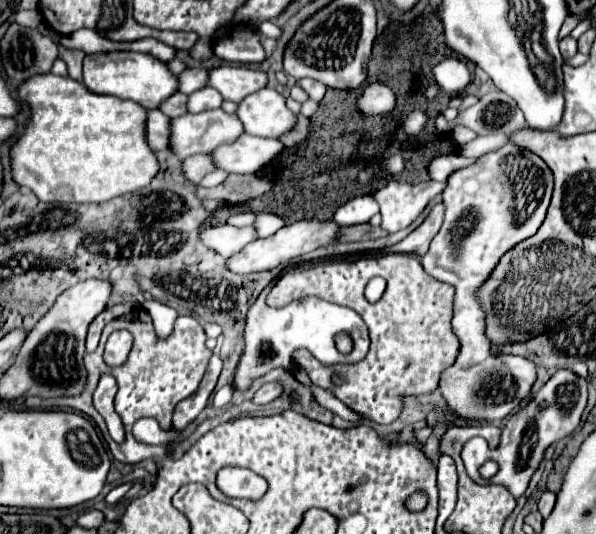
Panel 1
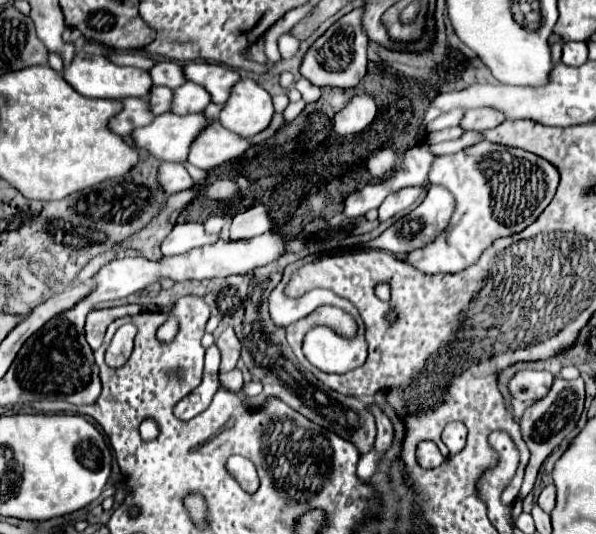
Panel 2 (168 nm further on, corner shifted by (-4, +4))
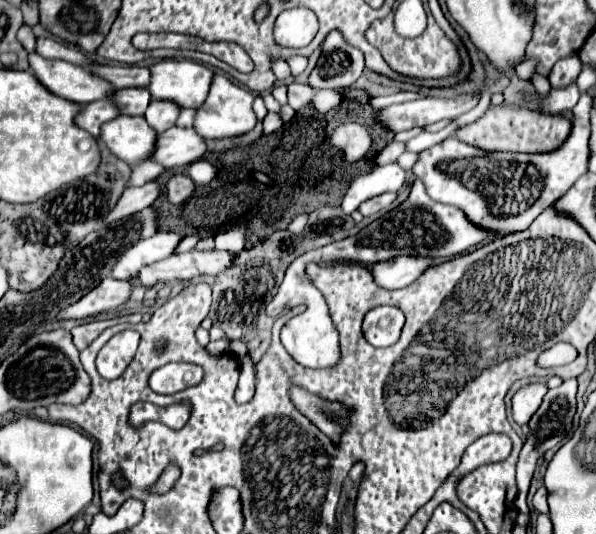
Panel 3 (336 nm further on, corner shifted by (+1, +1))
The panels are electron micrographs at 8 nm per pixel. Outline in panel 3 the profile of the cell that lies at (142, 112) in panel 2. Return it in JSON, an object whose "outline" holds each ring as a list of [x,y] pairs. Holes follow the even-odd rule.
{"outline":[[[97,100],[97,102],[85,104],[75,122],[83,130],[87,130],[91,136],[99,138],[101,136],[101,126],[109,120],[115,120],[117,116],[121,116],[121,112],[119,112],[119,108],[113,100]]]}

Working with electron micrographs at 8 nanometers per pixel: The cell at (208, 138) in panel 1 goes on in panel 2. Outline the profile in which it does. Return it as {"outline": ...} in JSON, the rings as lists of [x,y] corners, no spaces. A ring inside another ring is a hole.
{"outline":[[[162,113],[162,115],[156,115],[150,125],[146,125],[142,129],[134,129],[134,133],[130,137],[132,137],[136,149],[146,149],[158,161],[186,161],[192,139],[206,125],[208,125],[208,121],[206,121],[206,117],[202,113],[182,115],[182,117],[180,115],[174,115],[174,113]]]}

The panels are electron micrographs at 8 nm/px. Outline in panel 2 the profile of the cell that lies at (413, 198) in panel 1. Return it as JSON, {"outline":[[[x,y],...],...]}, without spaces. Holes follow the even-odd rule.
{"outline":[[[406,187],[406,189],[400,189],[400,191],[396,191],[396,193],[390,193],[390,195],[382,201],[382,205],[378,207],[378,219],[380,219],[380,221],[386,221],[386,219],[390,219],[392,215],[396,215],[398,211],[408,209],[408,207],[416,201],[416,197],[418,197],[420,193],[422,193],[420,187]]]}

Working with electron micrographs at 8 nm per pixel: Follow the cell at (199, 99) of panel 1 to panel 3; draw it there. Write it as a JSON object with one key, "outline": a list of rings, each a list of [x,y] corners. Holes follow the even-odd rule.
{"outline":[[[155,100],[153,104],[149,104],[145,120],[149,120],[149,126],[155,128],[157,132],[165,132],[175,126],[179,112],[181,112],[179,104],[173,104],[171,100]]]}

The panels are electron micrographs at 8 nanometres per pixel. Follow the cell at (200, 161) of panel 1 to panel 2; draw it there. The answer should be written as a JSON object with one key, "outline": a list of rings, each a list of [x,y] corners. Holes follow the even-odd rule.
{"outline":[[[160,163],[158,167],[158,187],[166,193],[178,193],[184,189],[192,189],[194,181],[188,175],[188,171],[182,167],[182,163]]]}

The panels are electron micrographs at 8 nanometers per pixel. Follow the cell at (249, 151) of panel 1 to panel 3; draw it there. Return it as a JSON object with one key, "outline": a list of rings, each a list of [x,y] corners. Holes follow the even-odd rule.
{"outline":[[[169,128],[157,136],[157,152],[151,160],[163,164],[165,168],[183,168],[207,154],[205,138],[197,134],[195,128]]]}

